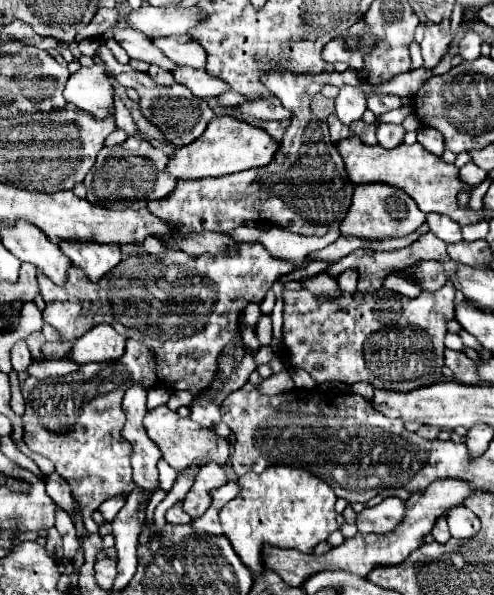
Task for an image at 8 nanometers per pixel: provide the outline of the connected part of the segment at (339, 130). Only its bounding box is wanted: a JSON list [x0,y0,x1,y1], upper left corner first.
[327,114,351,142]

